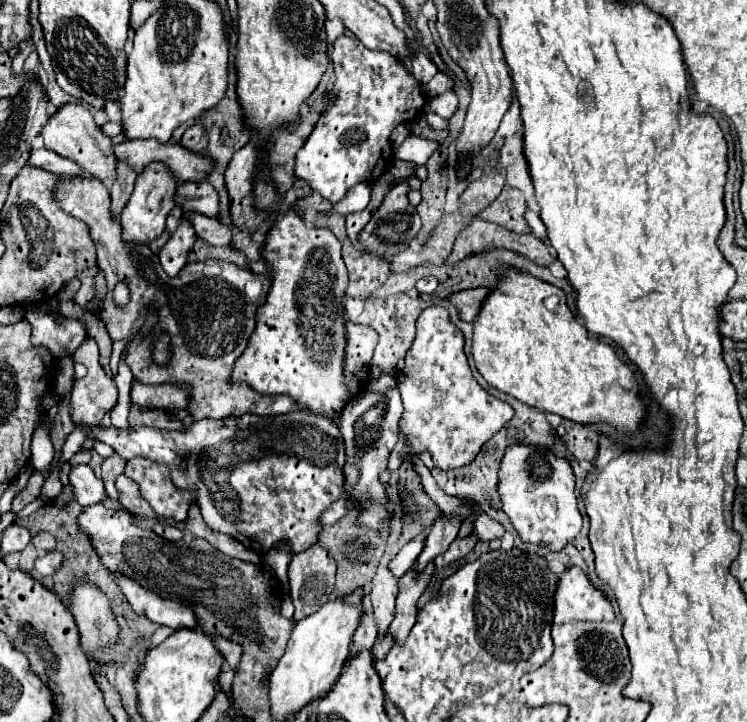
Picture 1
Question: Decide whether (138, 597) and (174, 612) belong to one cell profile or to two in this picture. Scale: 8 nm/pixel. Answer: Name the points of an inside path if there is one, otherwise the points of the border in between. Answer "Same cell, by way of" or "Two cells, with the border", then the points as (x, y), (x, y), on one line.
Same cell, by way of (156, 604)

